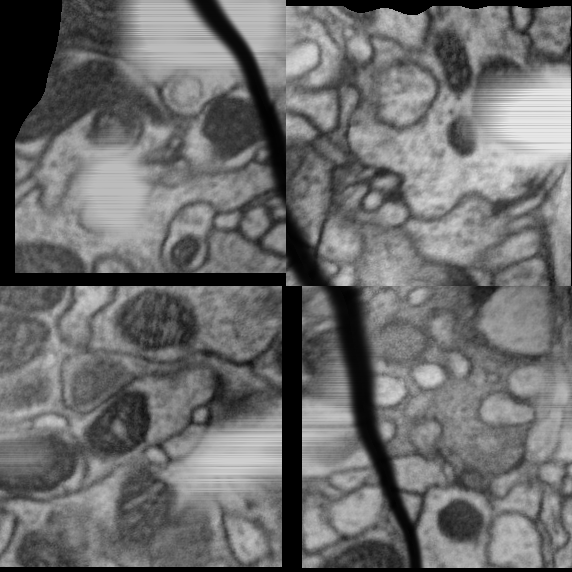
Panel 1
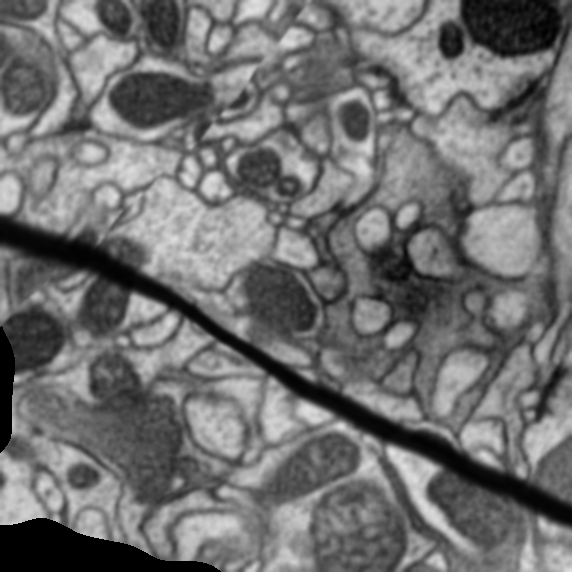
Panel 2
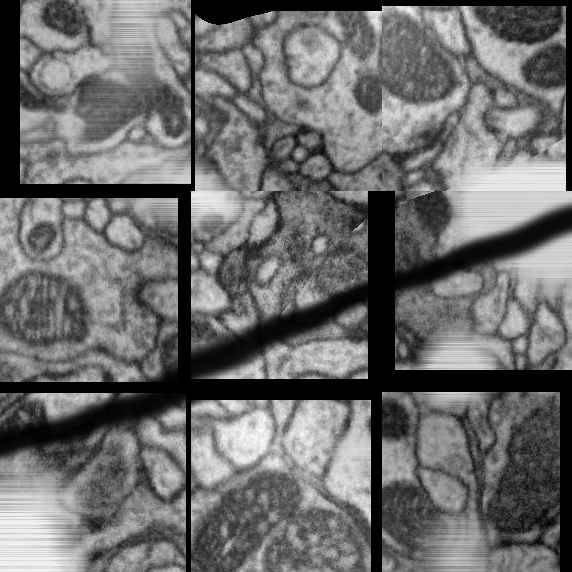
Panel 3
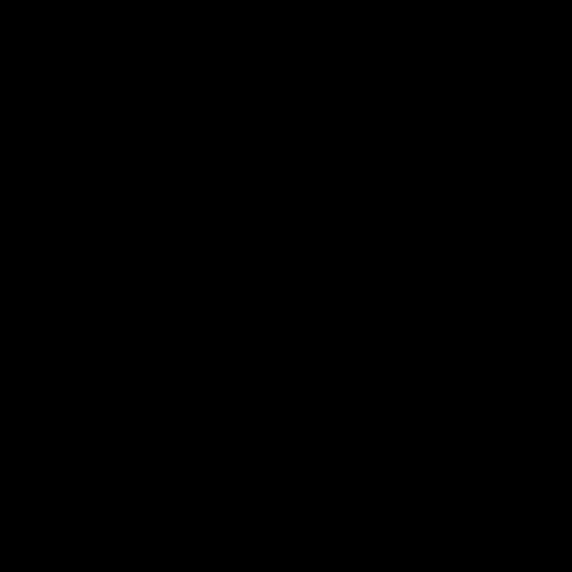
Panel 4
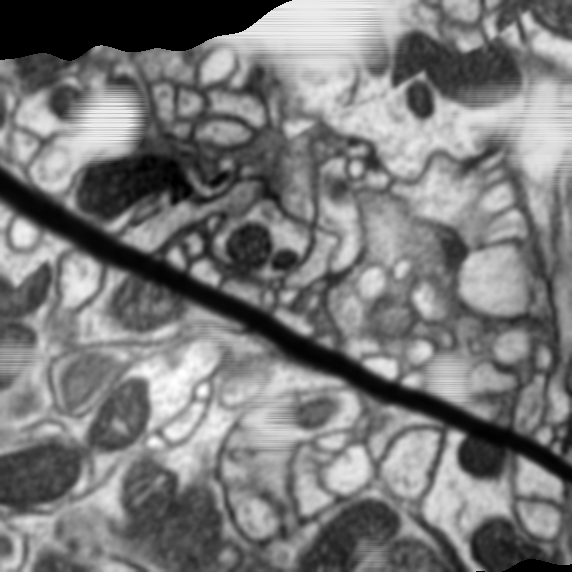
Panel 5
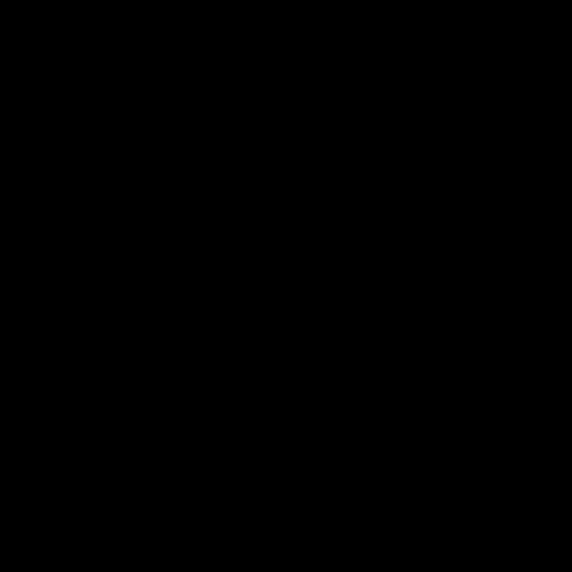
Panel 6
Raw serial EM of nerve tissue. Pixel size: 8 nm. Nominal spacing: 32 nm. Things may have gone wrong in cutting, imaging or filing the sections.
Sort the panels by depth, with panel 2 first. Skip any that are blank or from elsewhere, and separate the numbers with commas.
2, 5, 1, 3

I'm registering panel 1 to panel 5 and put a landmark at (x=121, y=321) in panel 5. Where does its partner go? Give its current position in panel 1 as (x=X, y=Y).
(x=130, y=333)

